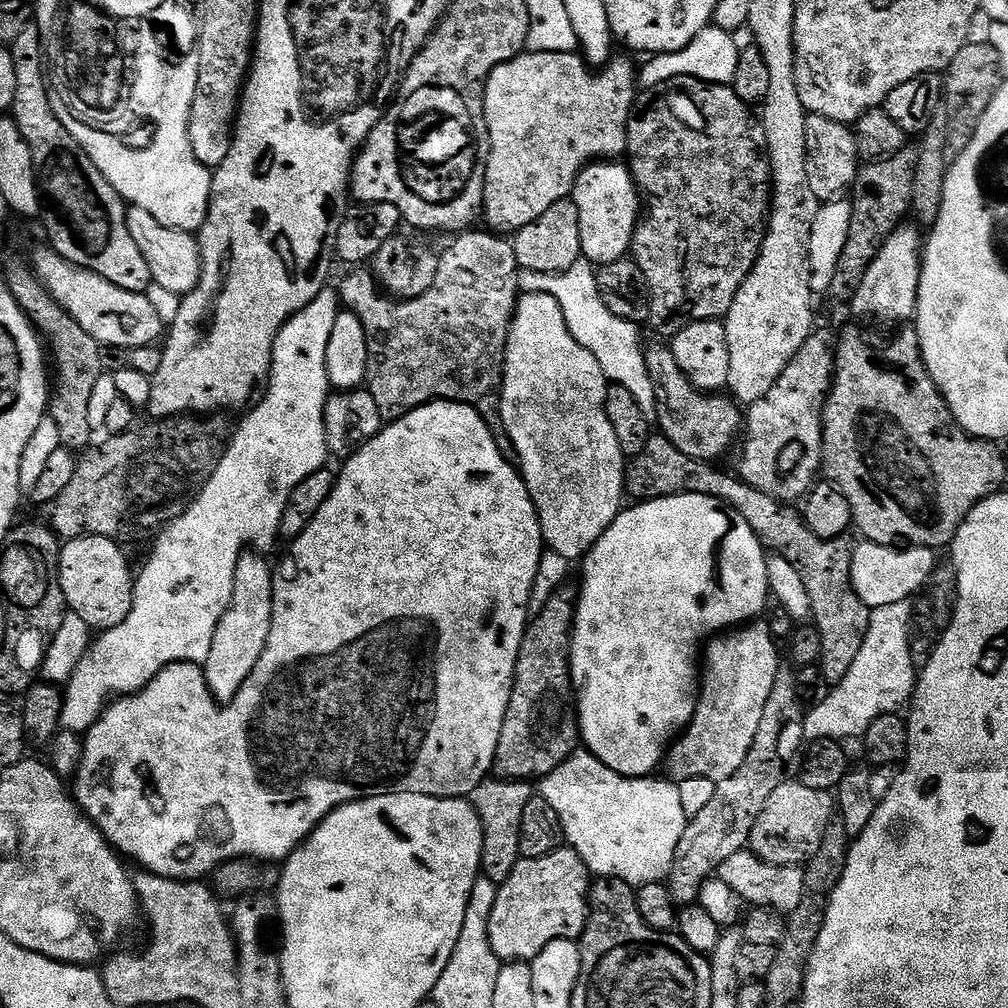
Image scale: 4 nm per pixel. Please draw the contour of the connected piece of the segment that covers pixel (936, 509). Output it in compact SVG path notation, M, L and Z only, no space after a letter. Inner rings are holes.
M908 326L901 340L892 344L892 352L876 352L872 344L856 328L848 328L838 336L836 345L836 371L832 377L832 389L828 392L828 401L824 403L824 458L822 472L831 483L835 484L842 494L850 502L852 511L852 523L855 531L860 531L865 541L870 544L887 544L896 546L903 542L908 546L918 548L931 548L933 550L947 549L956 536L956 531L962 526L962 522L974 510L978 502L985 500L987 496L995 496L1005 487L1004 484L1004 460L995 443L991 440L980 440L977 436L971 436L954 418L952 411L940 392L940 387L933 382L928 373L928 367L924 365L920 339L915 327Z

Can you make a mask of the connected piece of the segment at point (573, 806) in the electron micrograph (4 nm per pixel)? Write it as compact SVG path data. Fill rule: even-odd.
M587 750L577 751L539 781L539 795L552 807L554 814L558 814L567 847L576 851L593 877L621 880L633 886L667 881L674 866L675 847L689 822L682 810L679 787L663 788L658 781L647 780L644 776L631 780L612 768L615 767Z

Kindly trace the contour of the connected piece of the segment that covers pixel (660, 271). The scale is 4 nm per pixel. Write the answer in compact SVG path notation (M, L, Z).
M684 76L643 89L637 95L632 107L632 117L628 120L626 163L636 183L636 191L640 194L643 218L636 221L636 233L632 239L630 256L646 278L648 292L652 295L653 313L664 312L664 320L668 324L679 325L681 322L694 320L720 320L727 316L734 302L734 294L738 294L742 282L746 282L760 253L768 213L772 207L772 168L768 165L763 123L757 117L755 120L752 112L753 109L744 104L742 98L738 98L738 94L729 85L708 84L698 78Z

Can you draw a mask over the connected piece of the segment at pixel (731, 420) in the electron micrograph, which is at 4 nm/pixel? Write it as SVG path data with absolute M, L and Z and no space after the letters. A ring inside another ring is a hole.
M667 343L664 344L648 344L644 350L646 358L646 370L650 374L650 382L654 382L654 390L656 391L656 414L655 423L660 423L659 431L666 439L673 444L678 450L682 450L682 454L686 454L695 460L707 460L716 462L720 455L731 446L737 443L738 437L742 432L742 408L735 400L724 394L709 394L701 392L699 388L695 388L688 380L682 369L678 366L678 362L674 358L671 347Z

